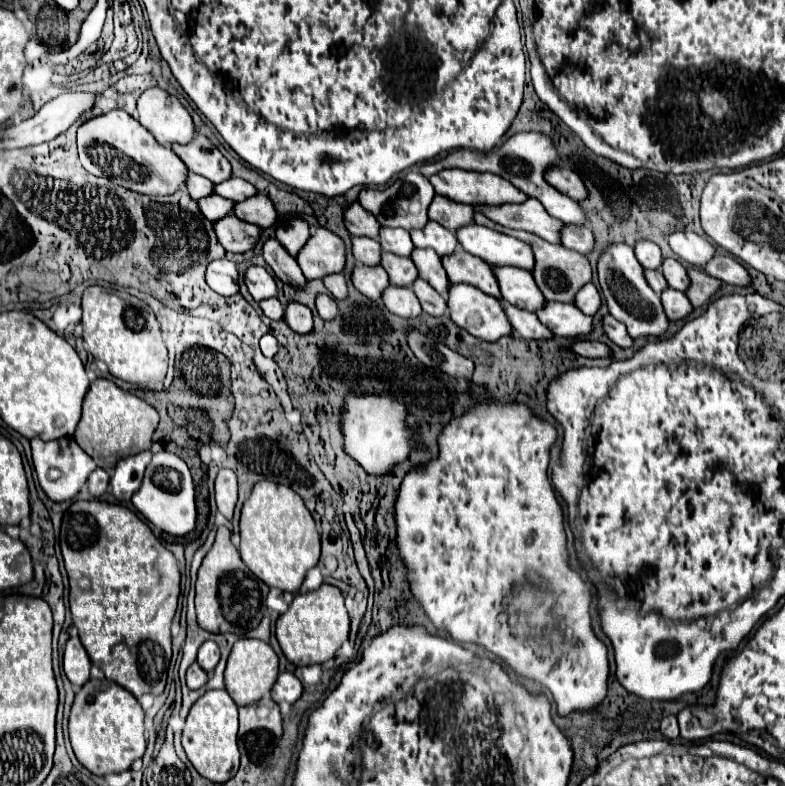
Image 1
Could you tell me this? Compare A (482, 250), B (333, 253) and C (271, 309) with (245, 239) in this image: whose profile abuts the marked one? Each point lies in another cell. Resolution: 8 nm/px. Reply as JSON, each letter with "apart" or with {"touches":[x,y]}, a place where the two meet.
{"A":"apart","B":"apart","C":"apart"}

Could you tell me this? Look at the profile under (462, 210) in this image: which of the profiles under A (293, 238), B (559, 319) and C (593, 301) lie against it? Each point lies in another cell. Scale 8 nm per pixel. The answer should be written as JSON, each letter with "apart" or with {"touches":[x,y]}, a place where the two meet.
{"A":"apart","B":"apart","C":"apart"}

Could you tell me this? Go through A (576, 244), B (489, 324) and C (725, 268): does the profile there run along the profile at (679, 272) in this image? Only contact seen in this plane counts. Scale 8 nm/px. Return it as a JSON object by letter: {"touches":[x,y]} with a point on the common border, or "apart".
{"A":"apart","B":"apart","C":"apart"}

